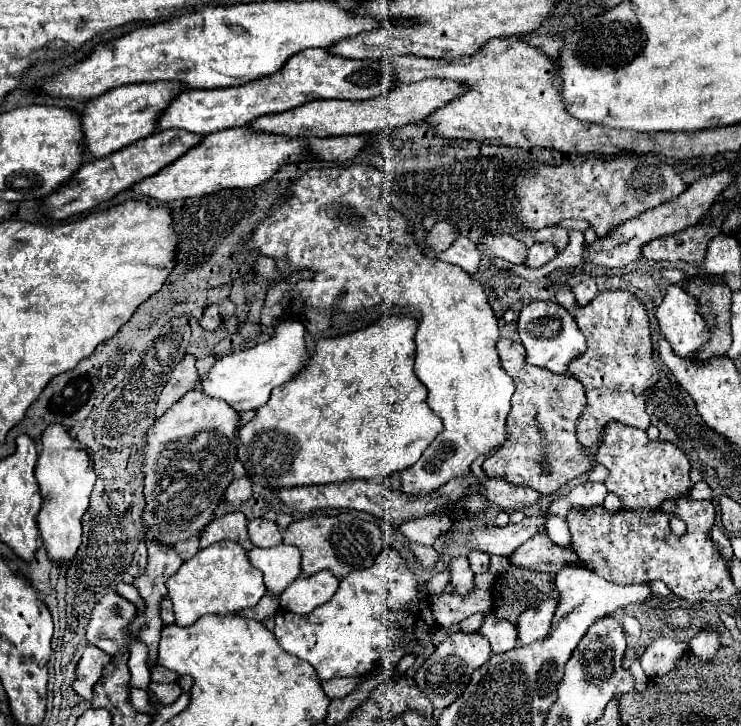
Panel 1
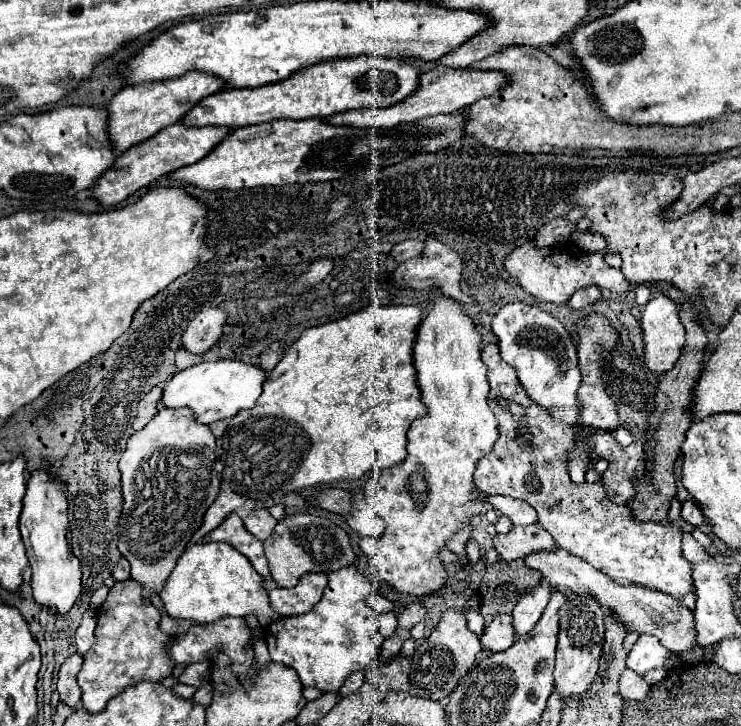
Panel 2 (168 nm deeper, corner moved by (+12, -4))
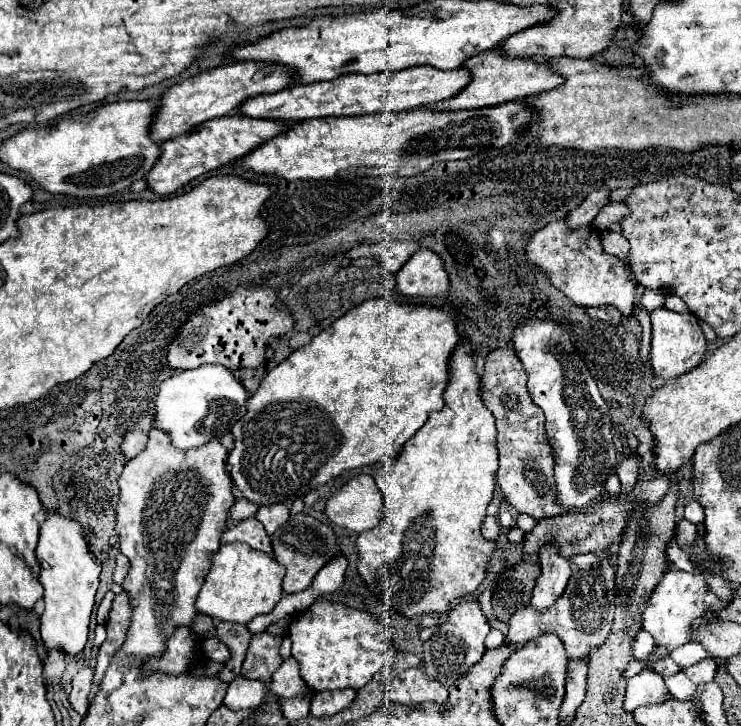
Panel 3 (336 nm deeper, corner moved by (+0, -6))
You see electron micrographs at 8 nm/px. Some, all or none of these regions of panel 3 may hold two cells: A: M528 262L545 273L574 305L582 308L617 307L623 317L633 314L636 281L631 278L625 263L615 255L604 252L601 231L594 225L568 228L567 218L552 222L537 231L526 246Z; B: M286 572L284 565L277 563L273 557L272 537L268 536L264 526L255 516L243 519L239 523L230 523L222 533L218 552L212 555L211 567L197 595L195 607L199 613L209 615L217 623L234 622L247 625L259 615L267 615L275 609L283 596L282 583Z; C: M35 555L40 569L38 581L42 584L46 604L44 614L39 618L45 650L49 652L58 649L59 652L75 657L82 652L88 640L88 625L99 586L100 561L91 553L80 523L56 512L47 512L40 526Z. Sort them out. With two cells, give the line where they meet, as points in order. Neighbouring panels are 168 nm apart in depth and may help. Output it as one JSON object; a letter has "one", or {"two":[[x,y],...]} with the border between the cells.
{"A":"one","B":{"two":[[221,544],[239,541],[272,554]]},"C":"one"}

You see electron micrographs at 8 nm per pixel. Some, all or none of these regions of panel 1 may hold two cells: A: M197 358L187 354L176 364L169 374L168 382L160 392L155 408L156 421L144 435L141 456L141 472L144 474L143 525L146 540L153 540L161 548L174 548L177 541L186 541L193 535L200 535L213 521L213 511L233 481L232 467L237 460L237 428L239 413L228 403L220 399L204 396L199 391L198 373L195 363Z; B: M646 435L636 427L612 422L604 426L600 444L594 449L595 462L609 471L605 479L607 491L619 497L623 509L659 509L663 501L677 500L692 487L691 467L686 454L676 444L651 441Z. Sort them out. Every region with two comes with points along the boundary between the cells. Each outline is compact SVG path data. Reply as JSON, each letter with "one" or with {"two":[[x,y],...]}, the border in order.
{"A":{"two":[[197,388],[188,390],[157,418]]},"B":"one"}

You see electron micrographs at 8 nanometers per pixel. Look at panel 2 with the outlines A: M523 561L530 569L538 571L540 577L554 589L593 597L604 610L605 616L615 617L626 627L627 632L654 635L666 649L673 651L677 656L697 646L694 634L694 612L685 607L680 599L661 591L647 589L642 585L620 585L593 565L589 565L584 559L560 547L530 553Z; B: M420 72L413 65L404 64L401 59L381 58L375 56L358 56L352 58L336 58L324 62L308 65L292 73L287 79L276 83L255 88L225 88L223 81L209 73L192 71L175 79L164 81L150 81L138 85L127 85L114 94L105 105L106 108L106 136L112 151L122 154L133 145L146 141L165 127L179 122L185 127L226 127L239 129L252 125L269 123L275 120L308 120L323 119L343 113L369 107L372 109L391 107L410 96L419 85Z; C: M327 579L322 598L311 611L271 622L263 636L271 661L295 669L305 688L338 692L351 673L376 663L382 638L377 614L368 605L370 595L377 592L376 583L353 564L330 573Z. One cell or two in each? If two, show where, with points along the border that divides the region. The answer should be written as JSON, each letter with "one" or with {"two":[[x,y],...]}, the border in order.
{"A":"one","B":{"two":[[225,88],[204,96],[179,121]]},"C":"one"}

